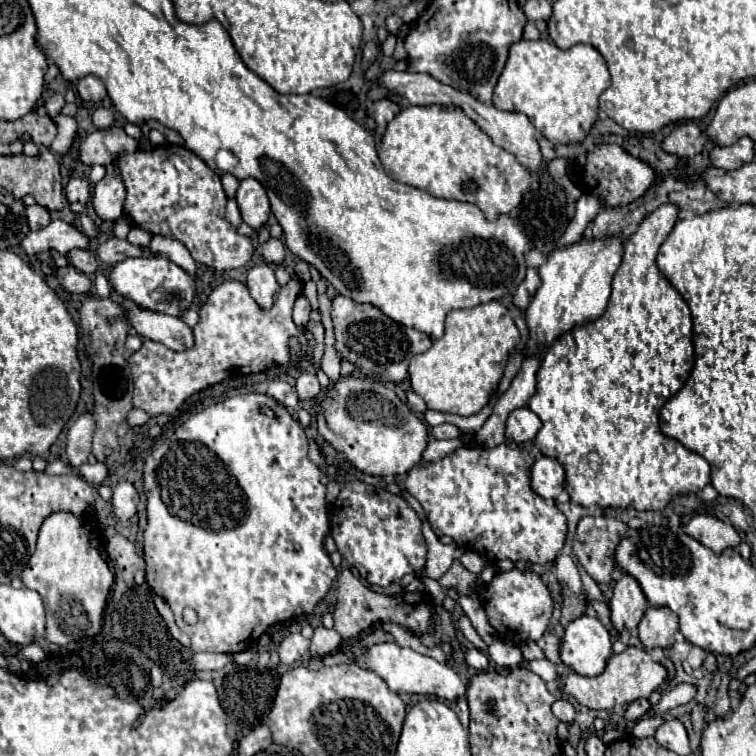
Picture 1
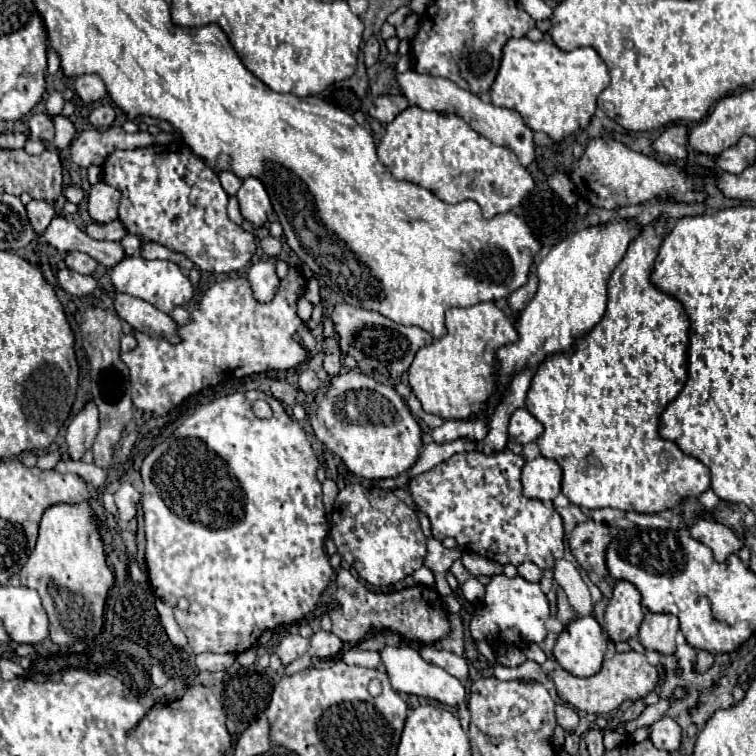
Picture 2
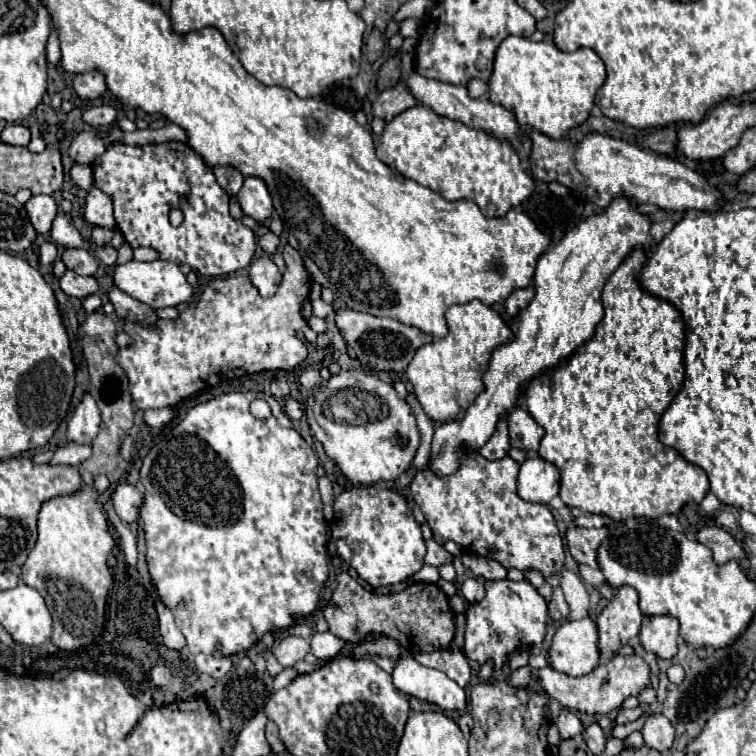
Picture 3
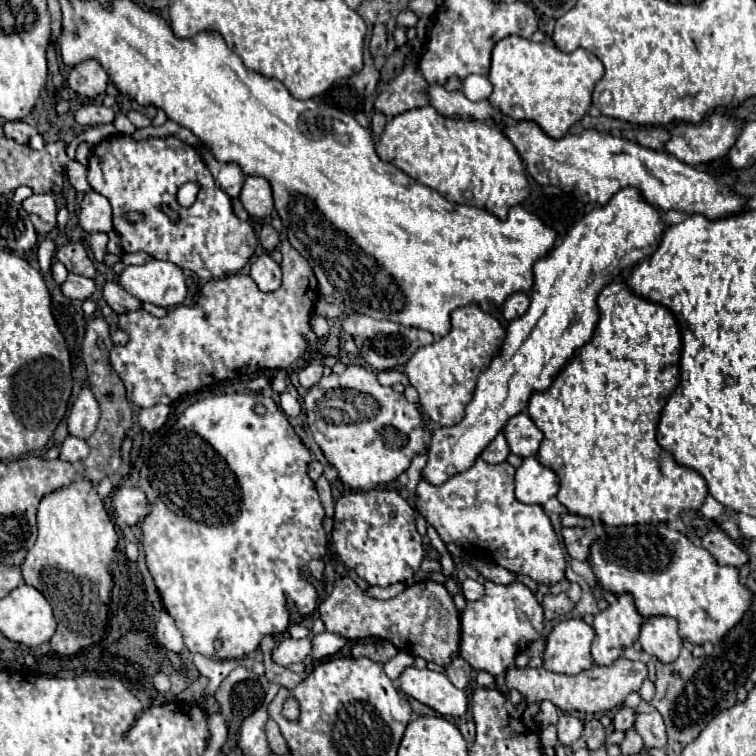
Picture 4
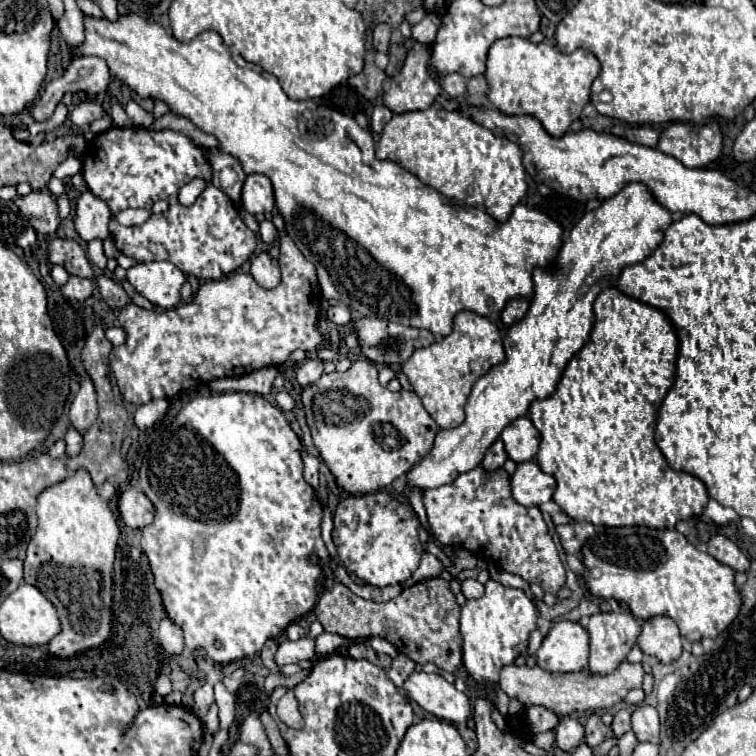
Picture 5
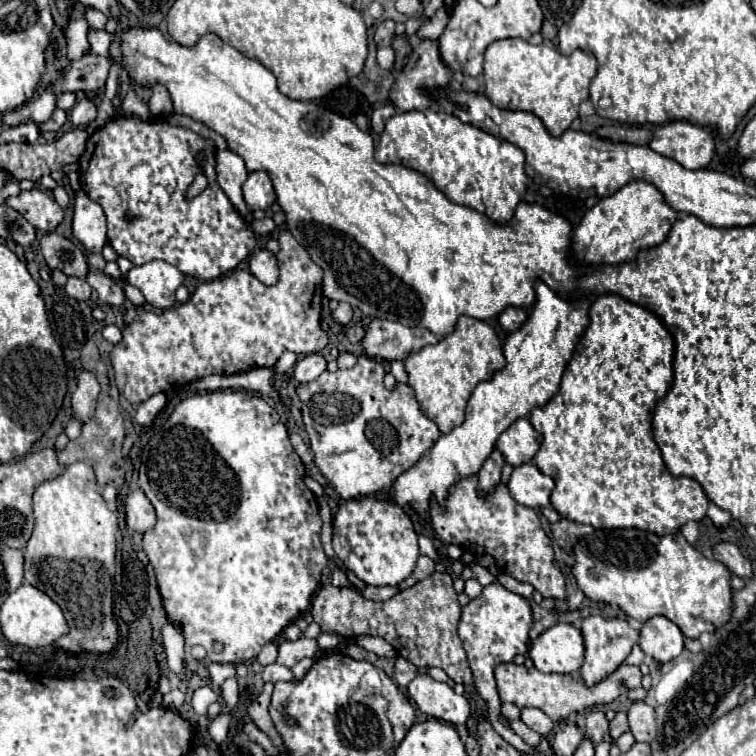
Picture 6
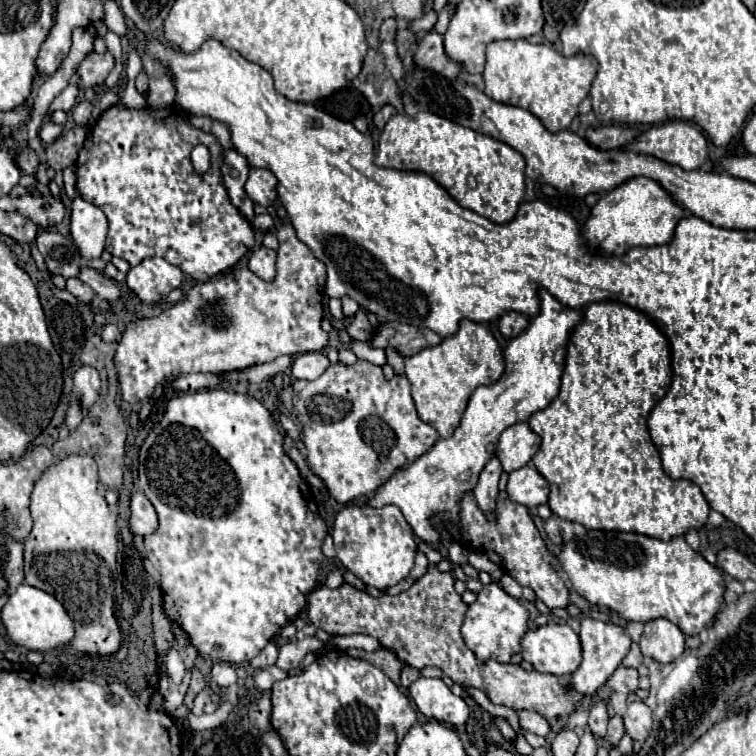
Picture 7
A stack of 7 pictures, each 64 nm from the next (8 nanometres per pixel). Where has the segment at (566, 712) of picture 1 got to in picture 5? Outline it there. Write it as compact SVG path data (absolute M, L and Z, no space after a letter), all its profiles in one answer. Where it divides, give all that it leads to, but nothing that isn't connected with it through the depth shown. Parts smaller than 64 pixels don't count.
M572 716L560 718L560 724L556 726L554 732L556 732L556 746L566 750L566 752L574 750L584 738L582 724L576 718L572 718Z

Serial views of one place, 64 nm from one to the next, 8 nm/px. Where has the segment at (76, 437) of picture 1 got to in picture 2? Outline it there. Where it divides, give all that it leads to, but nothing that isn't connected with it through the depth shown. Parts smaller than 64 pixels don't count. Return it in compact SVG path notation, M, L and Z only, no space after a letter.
M90 402L68 426L66 442L68 442L70 458L80 460L84 452L92 448L96 434L98 434L98 408L94 402Z

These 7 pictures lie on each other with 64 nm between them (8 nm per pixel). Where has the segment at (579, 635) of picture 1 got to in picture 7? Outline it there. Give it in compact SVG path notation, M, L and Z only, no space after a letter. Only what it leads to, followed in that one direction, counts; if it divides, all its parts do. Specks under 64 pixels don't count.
M546 624L528 630L522 640L522 656L538 672L566 676L582 662L582 646L578 634L566 624Z

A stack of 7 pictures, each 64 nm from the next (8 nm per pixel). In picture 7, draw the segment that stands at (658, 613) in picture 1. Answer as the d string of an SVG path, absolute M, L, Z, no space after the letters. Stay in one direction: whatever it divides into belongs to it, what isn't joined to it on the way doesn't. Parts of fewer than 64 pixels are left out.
M666 618L648 620L644 624L644 634L640 638L640 648L644 656L650 656L658 662L672 662L684 652L684 634L682 630Z

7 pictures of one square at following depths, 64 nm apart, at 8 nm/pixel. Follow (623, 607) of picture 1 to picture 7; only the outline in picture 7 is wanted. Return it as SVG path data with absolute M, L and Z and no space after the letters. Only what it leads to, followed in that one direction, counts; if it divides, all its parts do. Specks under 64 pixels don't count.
M584 618L582 628L580 628L580 640L582 640L584 660L582 660L580 668L572 676L566 678L566 686L580 696L594 696L594 692L598 692L598 688L606 684L606 680L614 674L614 670L620 666L620 662L628 654L632 638L628 636L624 626L606 624L606 622L594 620L594 618Z

